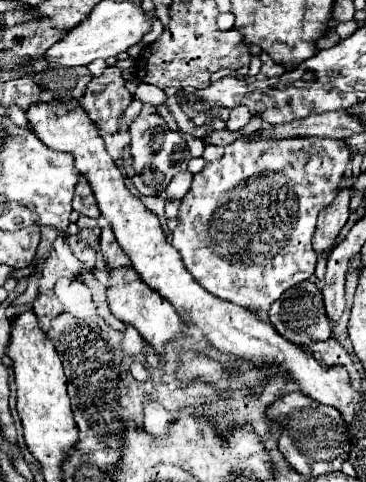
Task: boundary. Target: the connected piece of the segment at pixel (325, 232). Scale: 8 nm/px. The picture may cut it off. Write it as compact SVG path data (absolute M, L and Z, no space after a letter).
M342 189L336 195L336 199L332 201L332 205L328 205L328 209L324 209L320 213L318 227L314 233L314 251L318 255L330 255L332 253L340 229L346 225L346 221L350 217L348 203L350 203L350 189Z

